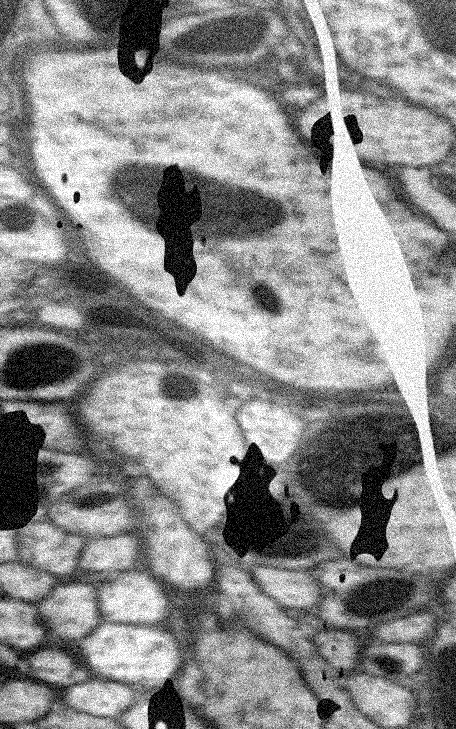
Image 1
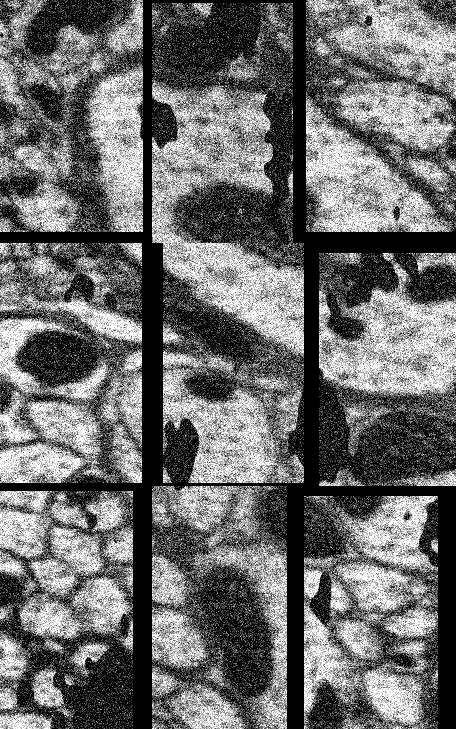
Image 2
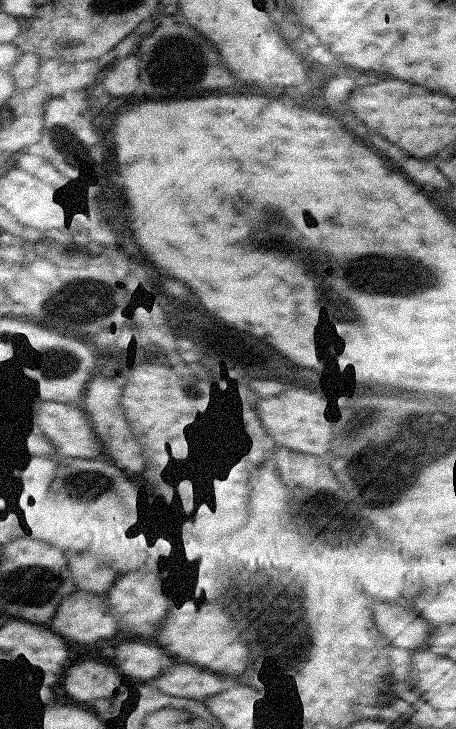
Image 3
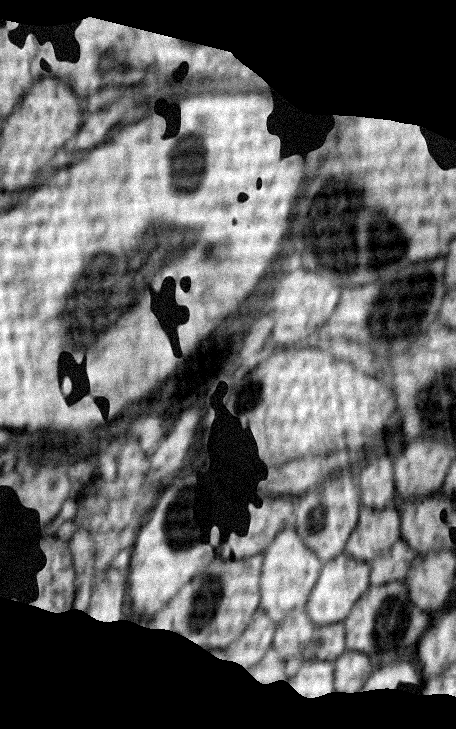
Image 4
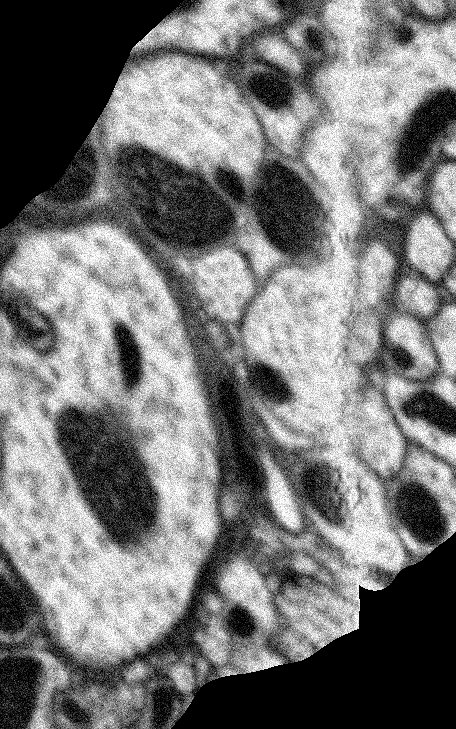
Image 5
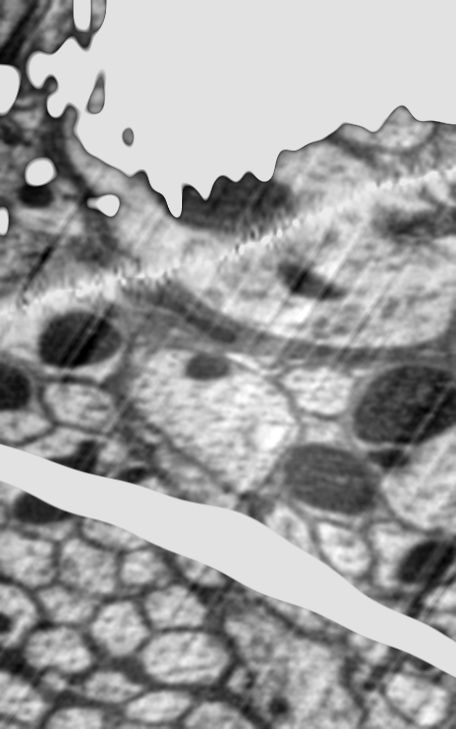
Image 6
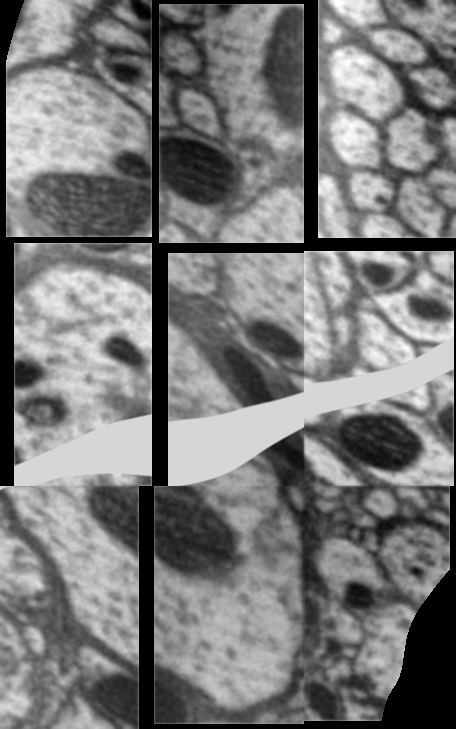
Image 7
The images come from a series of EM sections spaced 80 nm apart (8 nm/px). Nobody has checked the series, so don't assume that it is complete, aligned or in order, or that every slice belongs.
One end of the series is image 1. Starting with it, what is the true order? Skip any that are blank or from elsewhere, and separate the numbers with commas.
1, 6, 5, 7, 2, 4, 3

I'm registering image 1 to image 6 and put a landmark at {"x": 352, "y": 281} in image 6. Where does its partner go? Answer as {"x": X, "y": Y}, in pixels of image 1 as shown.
{"x": 308, "y": 311}

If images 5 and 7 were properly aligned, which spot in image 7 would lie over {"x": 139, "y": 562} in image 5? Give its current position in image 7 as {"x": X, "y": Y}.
{"x": 252, "y": 603}

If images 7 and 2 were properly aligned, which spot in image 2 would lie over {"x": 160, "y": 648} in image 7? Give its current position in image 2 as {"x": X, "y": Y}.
{"x": 210, "y": 100}

